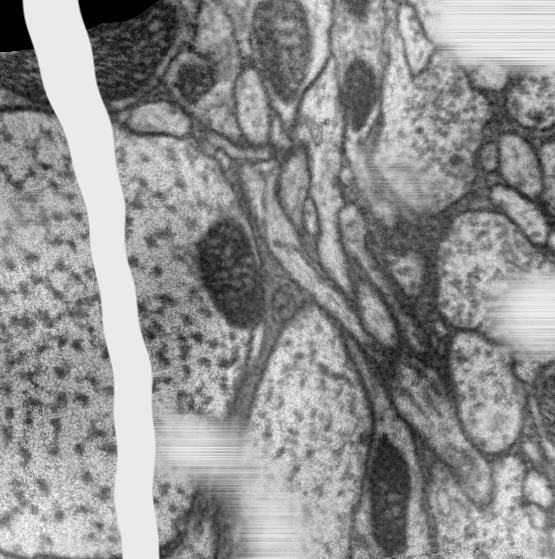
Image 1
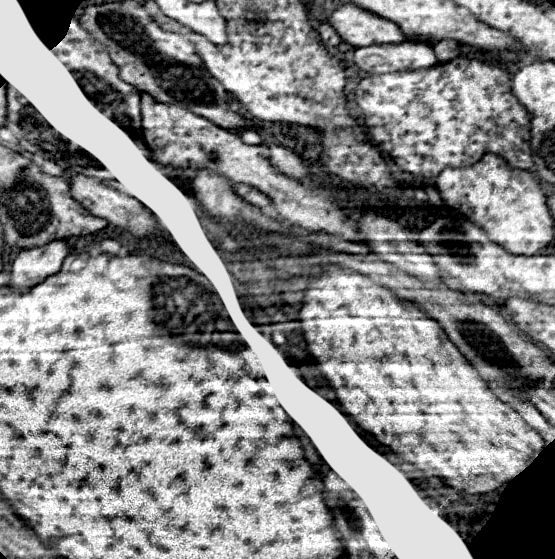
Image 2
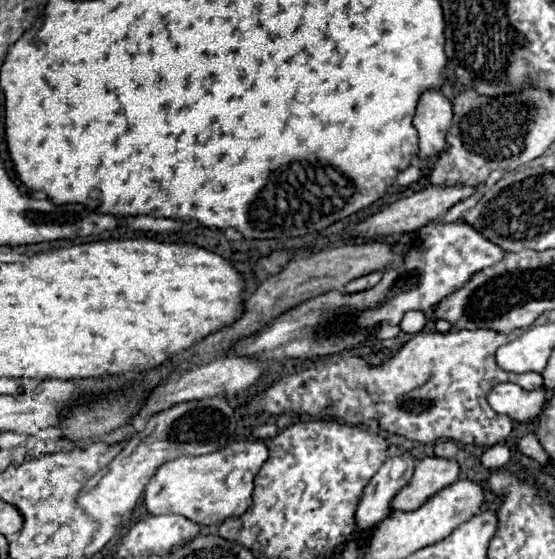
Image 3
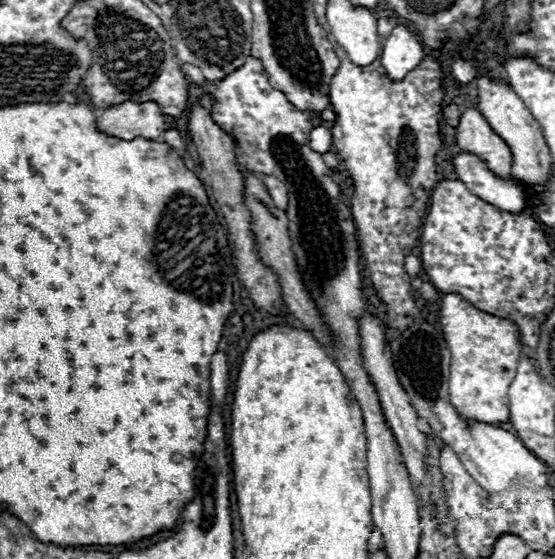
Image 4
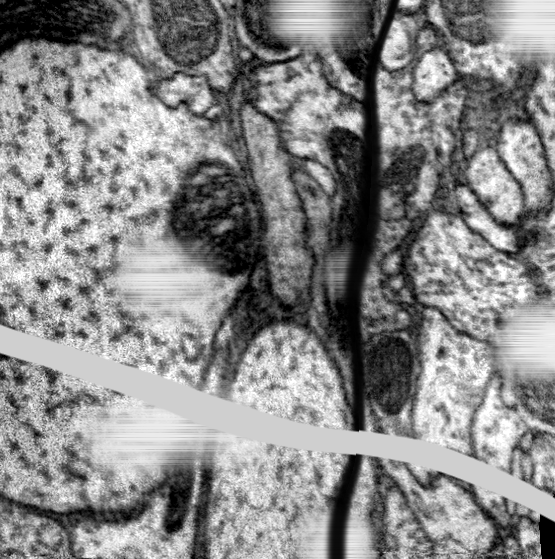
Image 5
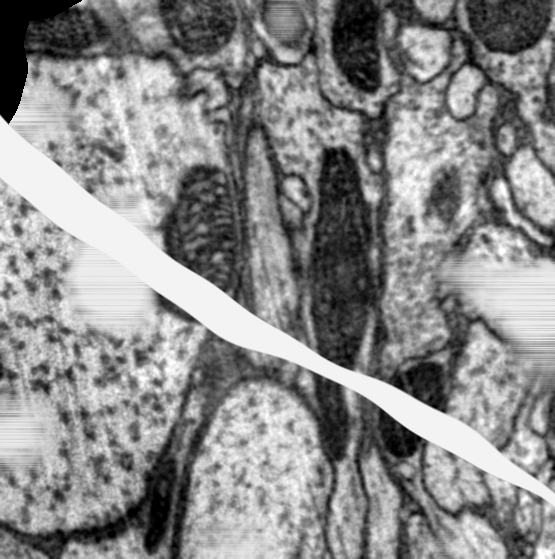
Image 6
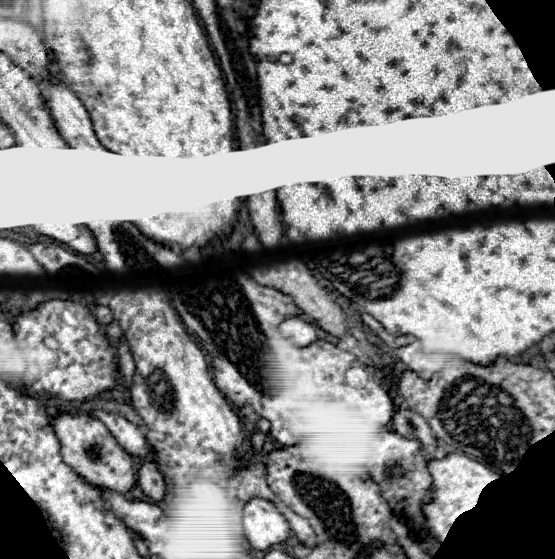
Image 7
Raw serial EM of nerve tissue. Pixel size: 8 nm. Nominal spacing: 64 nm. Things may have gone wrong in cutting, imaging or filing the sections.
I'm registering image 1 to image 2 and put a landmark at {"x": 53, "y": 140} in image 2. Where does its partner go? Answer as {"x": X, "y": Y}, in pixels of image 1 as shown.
{"x": 270, "y": 37}

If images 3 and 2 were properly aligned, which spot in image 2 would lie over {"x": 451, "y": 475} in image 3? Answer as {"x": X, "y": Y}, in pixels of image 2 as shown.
{"x": 345, "y": 16}

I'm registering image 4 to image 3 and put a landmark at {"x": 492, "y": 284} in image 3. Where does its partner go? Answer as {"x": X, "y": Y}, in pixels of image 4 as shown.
{"x": 287, "y": 65}

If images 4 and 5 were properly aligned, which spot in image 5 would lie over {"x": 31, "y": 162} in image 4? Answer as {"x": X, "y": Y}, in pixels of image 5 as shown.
{"x": 71, "y": 105}

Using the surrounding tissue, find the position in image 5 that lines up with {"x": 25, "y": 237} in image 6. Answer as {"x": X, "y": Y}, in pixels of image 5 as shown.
{"x": 42, "y": 186}

